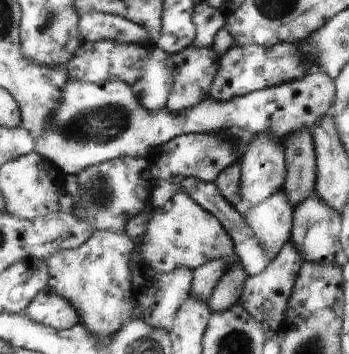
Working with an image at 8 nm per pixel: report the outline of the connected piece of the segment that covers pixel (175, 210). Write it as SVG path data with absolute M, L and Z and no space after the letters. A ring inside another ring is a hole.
M177 191L171 201L163 207L151 211L147 243L143 245L143 261L159 273L161 271L179 271L189 267L195 271L197 267L205 265L211 259L227 259L231 265L237 263L238 256L233 253L233 241L229 237L227 227L222 220L211 215L196 199L191 192Z

